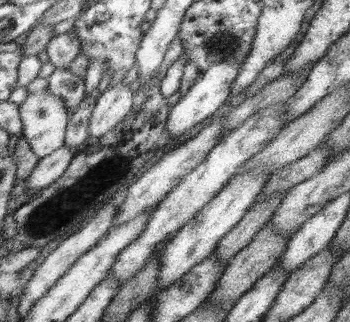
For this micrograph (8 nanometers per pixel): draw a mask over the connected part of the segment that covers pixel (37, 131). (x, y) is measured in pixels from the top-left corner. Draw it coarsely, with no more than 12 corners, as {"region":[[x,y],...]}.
{"region":[[46,89],[19,106],[22,137],[40,159],[64,146],[71,114]]}

